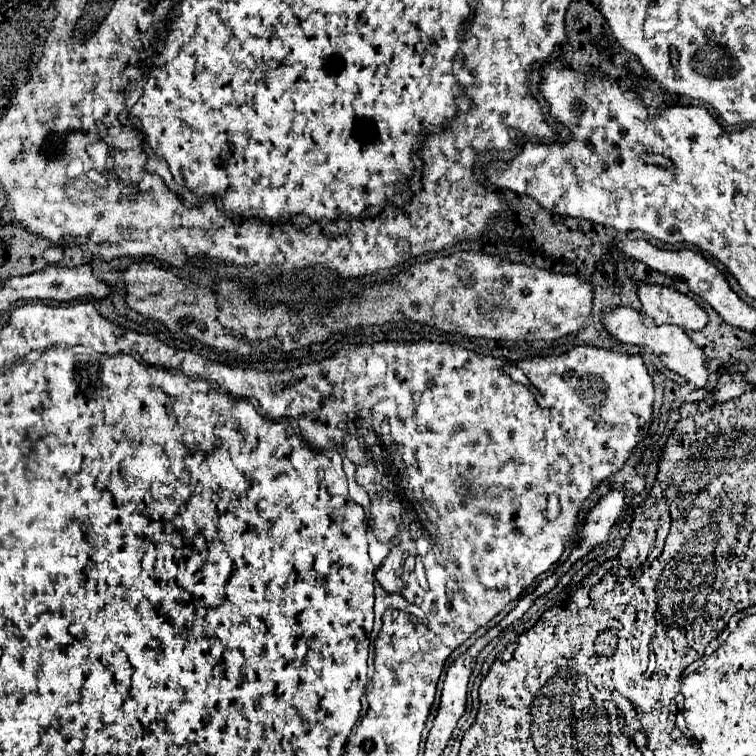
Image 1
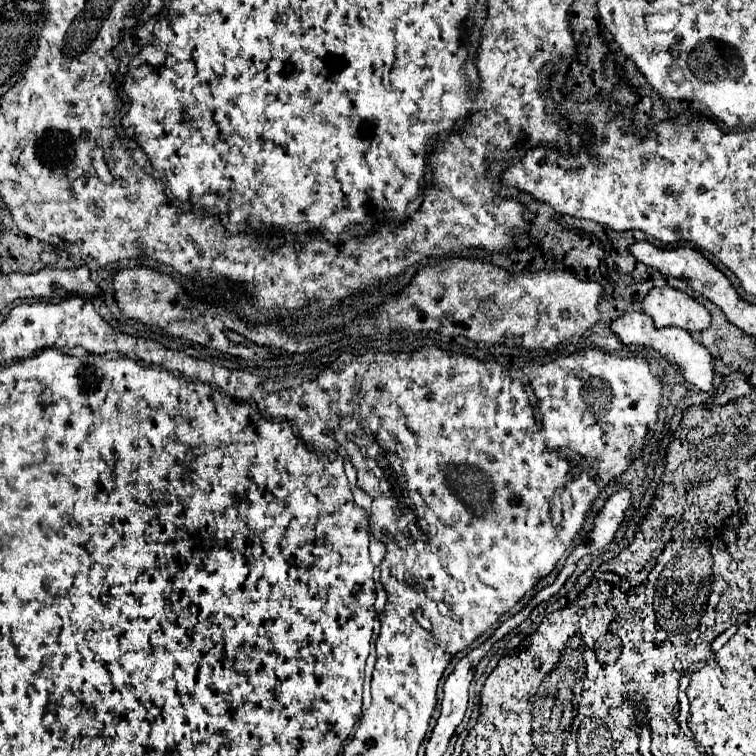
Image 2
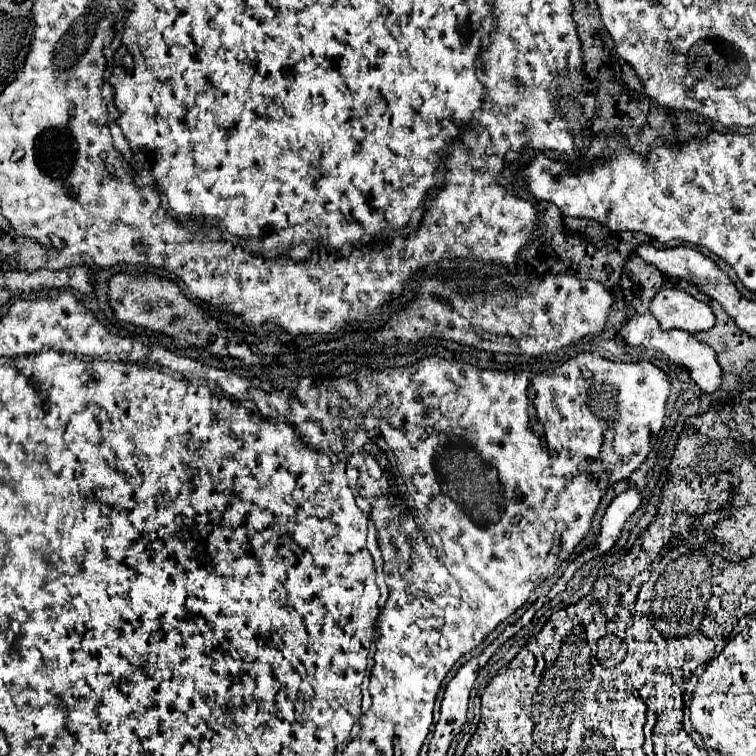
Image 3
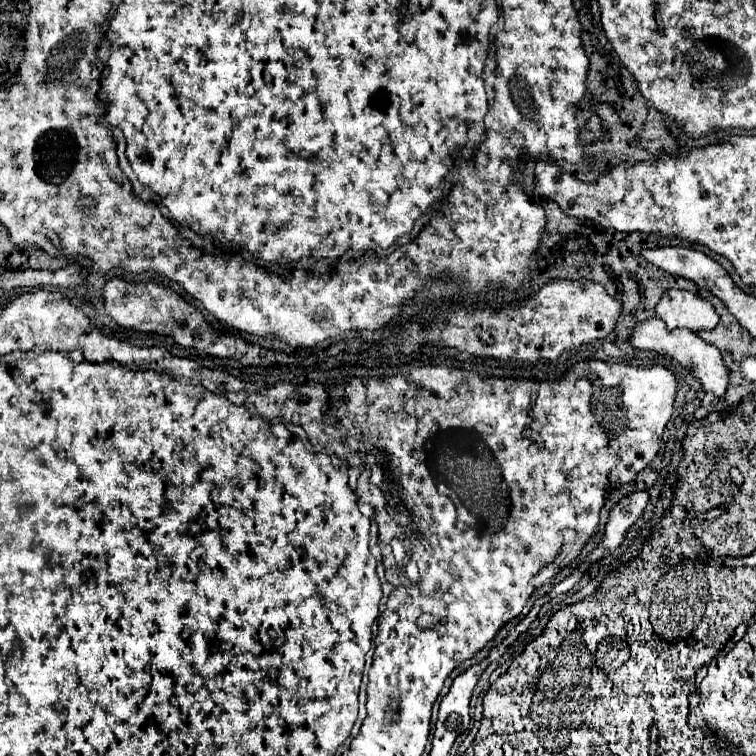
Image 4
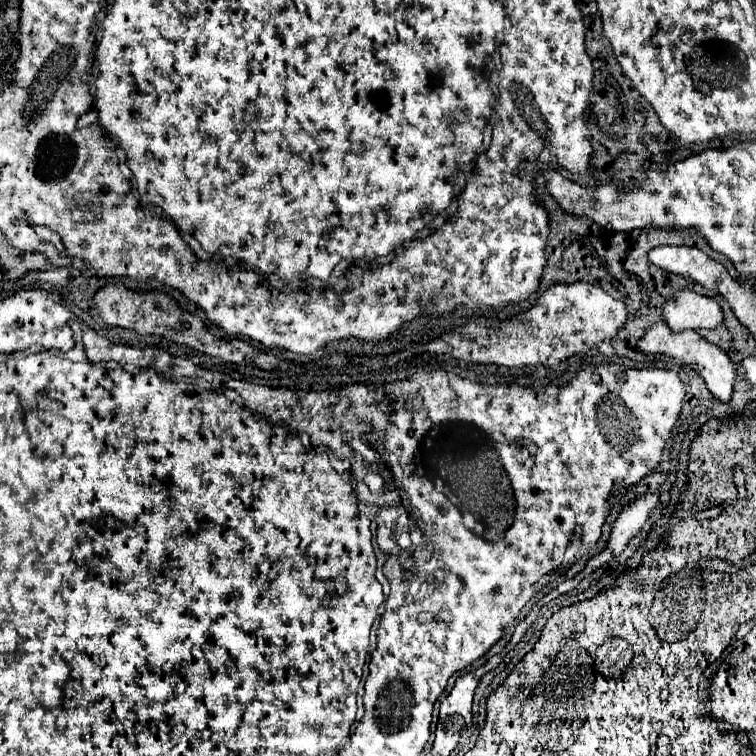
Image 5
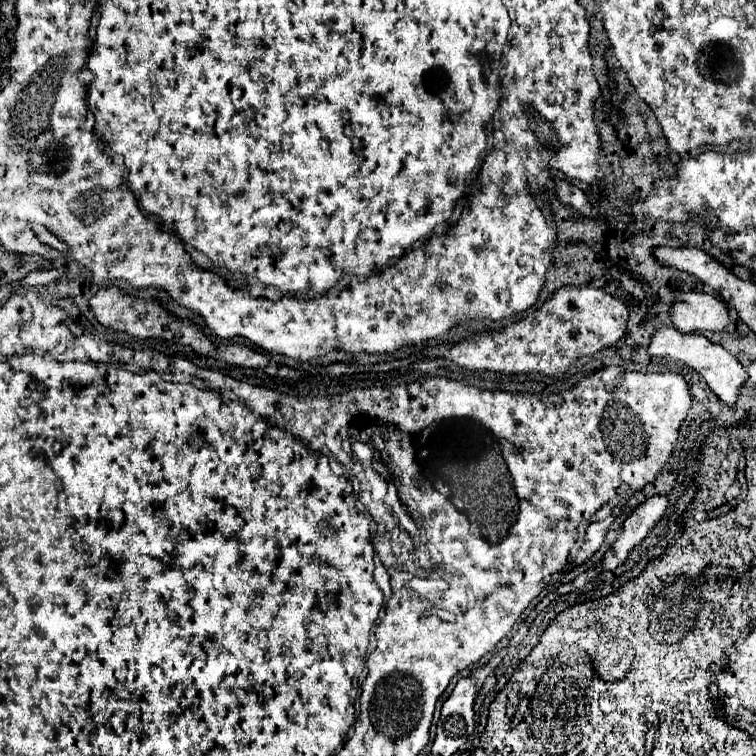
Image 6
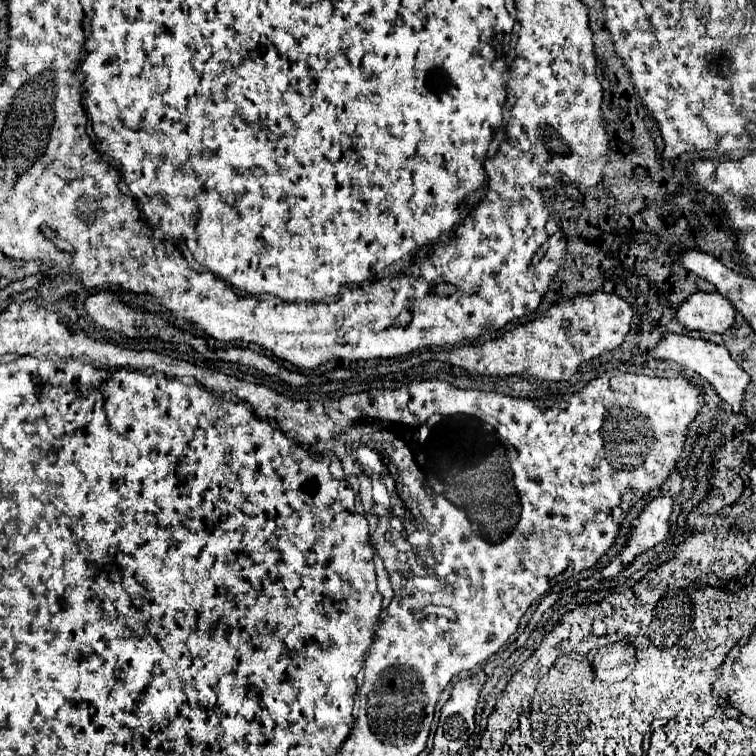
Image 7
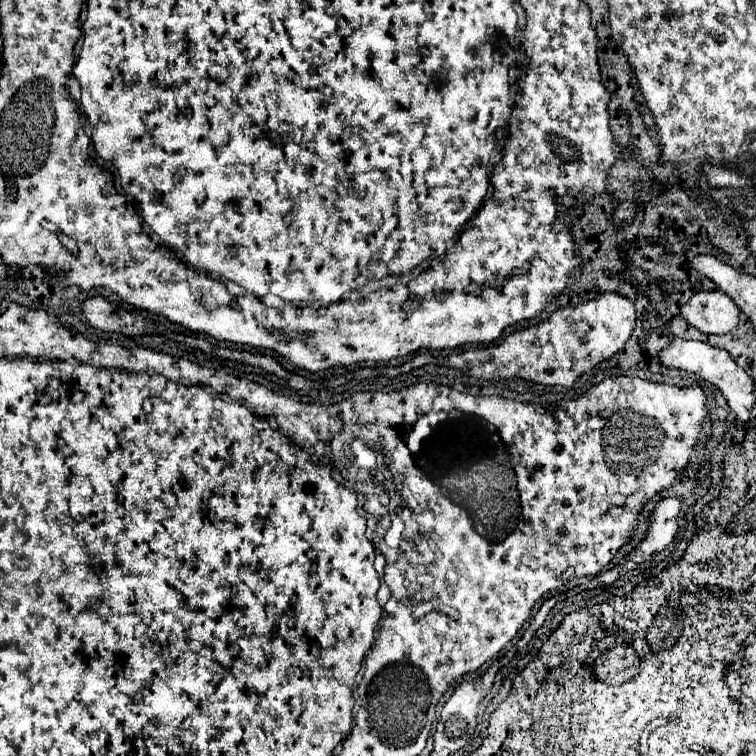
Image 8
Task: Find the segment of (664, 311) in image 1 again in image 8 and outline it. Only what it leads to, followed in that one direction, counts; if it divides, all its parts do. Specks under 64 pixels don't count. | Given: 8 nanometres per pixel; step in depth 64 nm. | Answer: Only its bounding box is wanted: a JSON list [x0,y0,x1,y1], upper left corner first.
[682,290,740,334]

